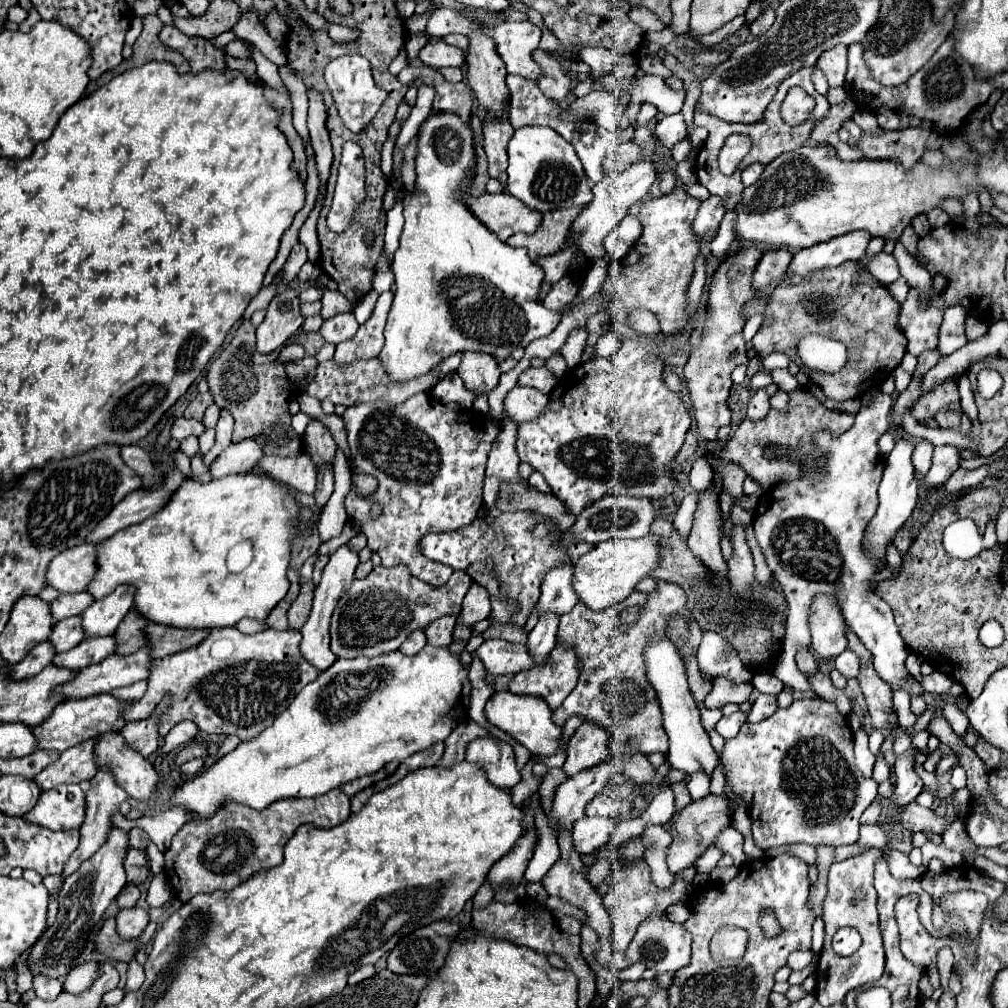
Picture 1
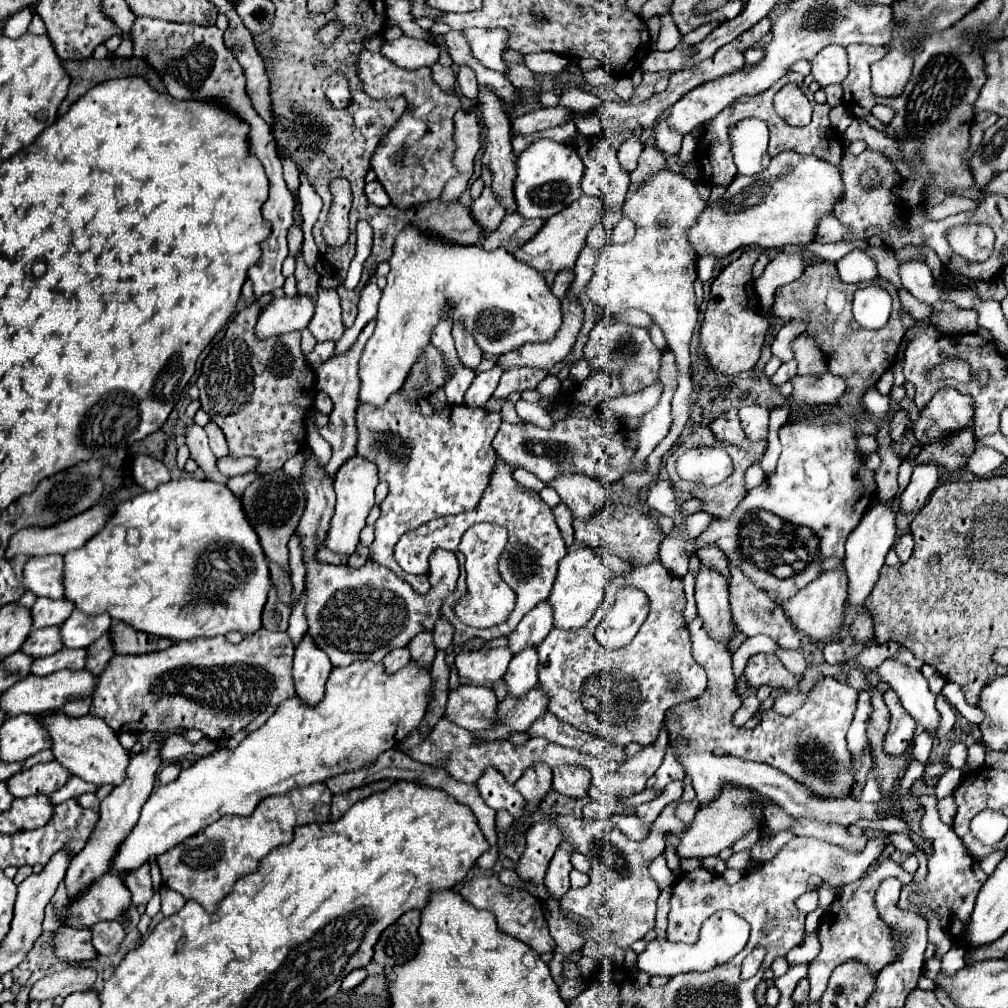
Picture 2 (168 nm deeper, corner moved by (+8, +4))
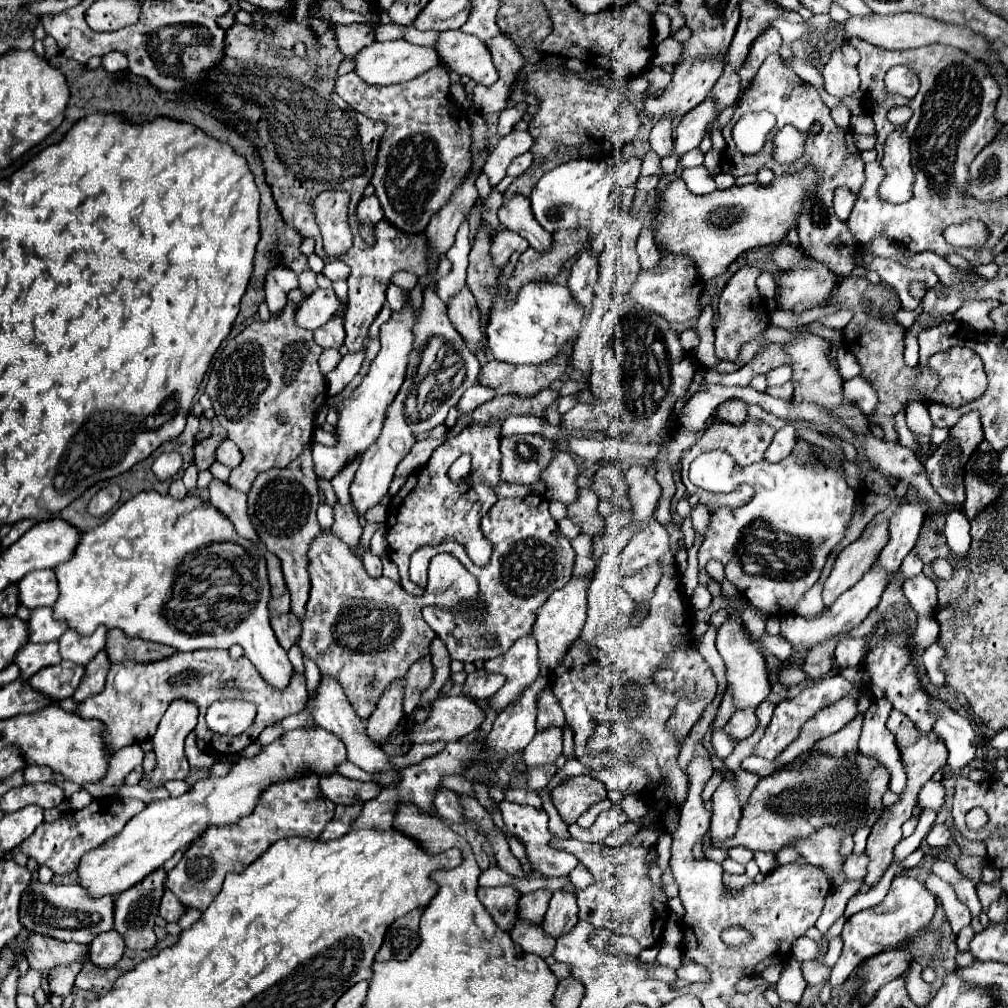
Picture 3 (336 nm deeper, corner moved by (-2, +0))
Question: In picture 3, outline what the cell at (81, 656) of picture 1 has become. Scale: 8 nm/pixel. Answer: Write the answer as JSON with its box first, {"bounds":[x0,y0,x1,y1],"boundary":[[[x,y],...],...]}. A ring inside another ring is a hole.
{"bounds":[29,661,83,703],"boundary":[[[61,661],[57,665],[51,665],[51,667],[45,667],[43,671],[37,671],[29,683],[35,691],[43,693],[47,699],[59,703],[67,697],[73,695],[75,687],[79,685],[81,677],[83,677],[83,667],[81,665],[75,665],[71,661]],[[69,669],[73,671],[73,677],[69,681]]]}

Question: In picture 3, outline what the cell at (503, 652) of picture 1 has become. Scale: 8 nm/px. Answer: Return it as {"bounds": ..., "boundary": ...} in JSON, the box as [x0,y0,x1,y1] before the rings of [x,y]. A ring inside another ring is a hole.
{"bounds":[463,669,503,701],"boundary":[[[477,669],[475,673],[467,675],[463,693],[475,701],[481,701],[481,699],[489,699],[491,695],[495,695],[499,687],[503,687],[503,675],[487,673],[485,669]]]}

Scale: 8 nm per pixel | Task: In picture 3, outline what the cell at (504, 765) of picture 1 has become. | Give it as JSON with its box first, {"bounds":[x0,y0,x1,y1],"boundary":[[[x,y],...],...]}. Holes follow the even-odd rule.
{"bounds":[499,801,579,877],"boundary":[[[501,801],[499,811],[503,815],[507,831],[523,841],[525,855],[527,855],[527,861],[531,865],[531,871],[539,871],[545,877],[563,877],[563,875],[569,875],[569,871],[573,871],[577,867],[579,861],[575,859],[575,855],[571,855],[567,851],[559,851],[557,847],[553,847],[553,843],[551,843],[553,835],[547,829],[549,817],[547,817],[545,811],[535,811],[533,807],[515,805],[515,803],[509,803],[509,801]]]}

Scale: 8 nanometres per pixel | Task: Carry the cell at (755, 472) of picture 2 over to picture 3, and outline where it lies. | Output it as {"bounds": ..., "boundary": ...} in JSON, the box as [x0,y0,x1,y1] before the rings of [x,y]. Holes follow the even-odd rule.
{"bounds":[765,425,795,463],"boundary":[[[785,425],[783,429],[779,429],[775,433],[773,443],[765,451],[765,459],[771,463],[781,461],[783,457],[787,457],[793,451],[793,443],[795,443],[795,429],[793,429],[793,425]]]}

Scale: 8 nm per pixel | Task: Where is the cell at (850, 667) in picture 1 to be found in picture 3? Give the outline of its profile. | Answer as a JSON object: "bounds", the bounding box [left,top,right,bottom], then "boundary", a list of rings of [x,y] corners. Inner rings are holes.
{"bounds":[835,637,867,669],"boundary":[[[847,637],[841,639],[835,647],[835,663],[843,669],[843,667],[857,667],[861,663],[861,659],[865,657],[865,647],[867,647],[867,639],[865,637]]]}

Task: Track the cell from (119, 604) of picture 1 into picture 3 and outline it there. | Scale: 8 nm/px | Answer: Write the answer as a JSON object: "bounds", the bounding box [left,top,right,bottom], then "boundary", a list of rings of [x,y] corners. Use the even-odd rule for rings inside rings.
{"bounds":[57,627,107,665],"boundary":[[[99,627],[93,635],[87,635],[83,639],[79,639],[75,631],[65,631],[57,641],[59,653],[67,661],[73,661],[77,665],[87,665],[103,649],[105,635],[107,635],[105,627]]]}

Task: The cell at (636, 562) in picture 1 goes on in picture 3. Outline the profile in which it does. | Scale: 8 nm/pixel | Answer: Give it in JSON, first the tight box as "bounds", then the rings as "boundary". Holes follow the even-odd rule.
{"bounds":[531,577,589,677],"boundary":[[[587,577],[571,579],[571,583],[567,583],[567,587],[551,593],[551,599],[547,599],[547,603],[543,603],[543,607],[539,607],[539,613],[537,613],[537,619],[533,623],[531,635],[535,637],[537,647],[539,647],[539,675],[541,677],[549,677],[551,671],[555,671],[555,667],[565,657],[567,649],[579,637],[579,633],[585,625],[587,589],[589,589],[589,579]]]}

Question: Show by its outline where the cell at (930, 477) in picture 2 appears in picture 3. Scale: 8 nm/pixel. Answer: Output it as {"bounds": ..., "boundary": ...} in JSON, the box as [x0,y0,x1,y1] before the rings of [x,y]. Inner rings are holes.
{"bounds":[879,501,925,577],"boundary":[[[921,501],[917,503],[905,503],[893,517],[891,517],[891,533],[893,539],[883,547],[879,555],[879,565],[887,571],[889,577],[895,577],[903,557],[913,549],[919,531],[925,521],[925,505]]]}

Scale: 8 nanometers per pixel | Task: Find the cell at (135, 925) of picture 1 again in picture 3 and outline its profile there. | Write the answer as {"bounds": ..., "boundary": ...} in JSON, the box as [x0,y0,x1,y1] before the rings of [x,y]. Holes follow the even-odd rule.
{"bounds":[89,931,125,969],"boundary":[[[107,931],[93,939],[89,947],[89,961],[99,969],[111,969],[119,963],[123,951],[125,951],[123,937],[117,931]]]}

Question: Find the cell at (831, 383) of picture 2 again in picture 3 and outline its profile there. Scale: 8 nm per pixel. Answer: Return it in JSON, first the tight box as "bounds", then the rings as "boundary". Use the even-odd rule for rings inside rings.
{"bounds":[843,375,879,415],"boundary":[[[857,375],[849,381],[845,381],[843,385],[843,395],[847,395],[849,399],[853,399],[853,403],[865,413],[865,415],[871,415],[875,409],[877,409],[877,403],[879,403],[879,397],[877,397],[877,391],[871,383],[867,383],[865,377]]]}

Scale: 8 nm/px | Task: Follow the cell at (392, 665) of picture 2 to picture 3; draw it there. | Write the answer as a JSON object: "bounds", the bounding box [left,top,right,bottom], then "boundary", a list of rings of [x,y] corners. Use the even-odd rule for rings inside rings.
{"bounds":[367,679,403,743],"boundary":[[[403,679],[395,681],[379,699],[377,709],[367,721],[367,737],[373,743],[385,743],[403,717]]]}

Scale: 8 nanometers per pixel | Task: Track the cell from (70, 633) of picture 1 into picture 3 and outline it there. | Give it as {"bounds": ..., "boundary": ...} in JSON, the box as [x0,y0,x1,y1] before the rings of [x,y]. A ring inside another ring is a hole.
{"bounds":[13,643,61,679],"boundary":[[[25,643],[25,647],[21,647],[21,651],[17,651],[13,663],[17,663],[17,667],[21,669],[21,679],[29,679],[31,675],[35,675],[39,669],[55,665],[61,661],[59,655],[59,645],[57,643],[43,643],[43,645],[35,645],[35,643]]]}

